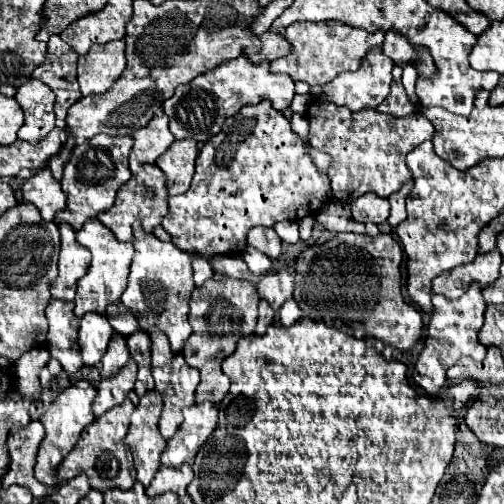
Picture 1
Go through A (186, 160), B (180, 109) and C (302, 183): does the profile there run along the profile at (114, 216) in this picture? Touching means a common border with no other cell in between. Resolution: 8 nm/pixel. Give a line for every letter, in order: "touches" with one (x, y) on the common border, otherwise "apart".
A: touches (165, 177)
B: apart
C: touches (167, 211)

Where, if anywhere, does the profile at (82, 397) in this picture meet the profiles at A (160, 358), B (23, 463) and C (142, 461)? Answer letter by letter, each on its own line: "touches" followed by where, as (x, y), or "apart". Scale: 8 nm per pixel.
A: apart
B: touches (36, 457)
C: apart

